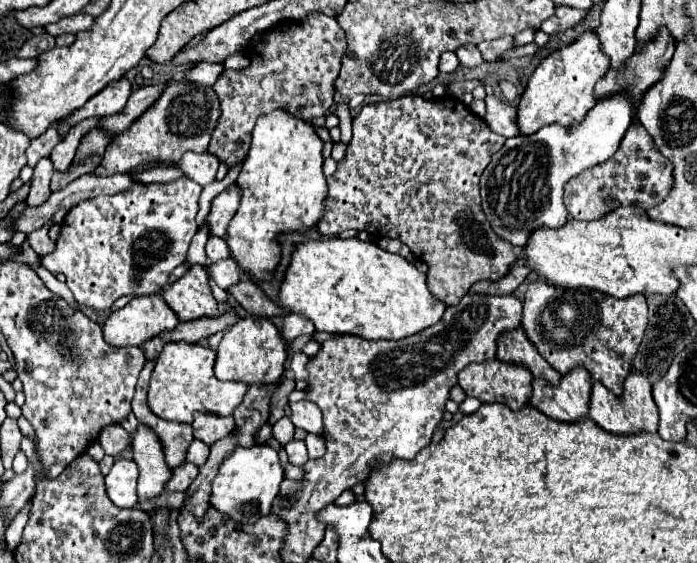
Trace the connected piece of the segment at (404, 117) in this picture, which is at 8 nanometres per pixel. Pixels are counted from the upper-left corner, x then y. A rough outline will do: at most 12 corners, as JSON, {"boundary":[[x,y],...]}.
{"boundary":[[450,96],[364,104],[318,230],[396,238],[454,306],[516,254],[502,136]]}

